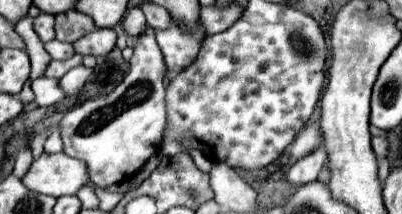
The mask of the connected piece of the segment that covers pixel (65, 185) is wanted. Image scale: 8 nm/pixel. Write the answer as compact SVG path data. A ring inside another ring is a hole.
M41 154L33 160L21 182L33 192L59 198L65 194L77 194L89 178L85 162L65 154Z

